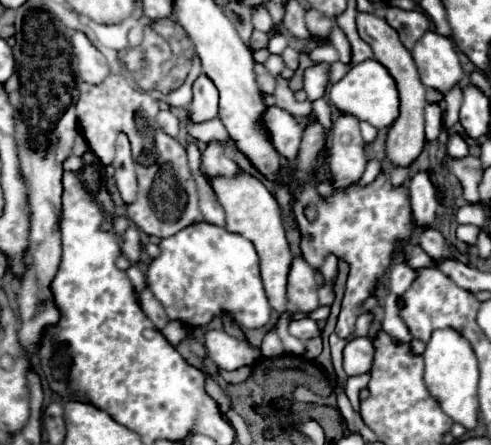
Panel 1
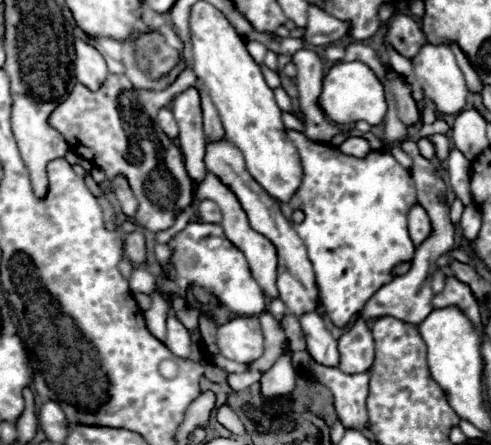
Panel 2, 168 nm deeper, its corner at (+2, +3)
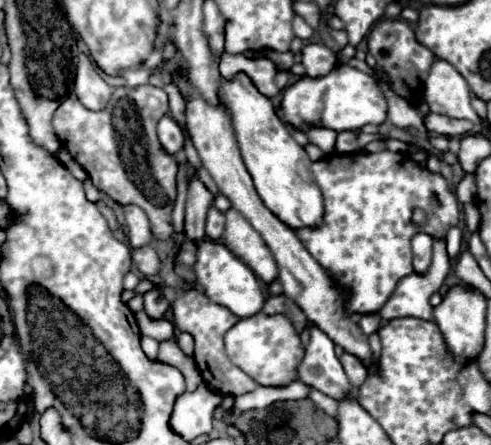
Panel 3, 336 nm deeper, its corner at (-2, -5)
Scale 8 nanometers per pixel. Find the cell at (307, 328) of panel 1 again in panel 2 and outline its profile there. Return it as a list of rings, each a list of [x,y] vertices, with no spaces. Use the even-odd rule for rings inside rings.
[[[318,312],[302,314],[302,316],[300,316],[300,326],[302,326],[304,336],[306,336],[308,354],[310,354],[316,362],[320,362],[320,364],[338,366],[336,340],[334,340],[332,334],[326,330],[320,314],[318,314]]]

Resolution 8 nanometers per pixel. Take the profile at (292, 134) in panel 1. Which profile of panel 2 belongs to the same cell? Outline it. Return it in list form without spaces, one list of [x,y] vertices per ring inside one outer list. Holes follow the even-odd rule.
[[[290,130],[288,140],[298,148],[304,176],[298,192],[284,204],[280,204],[282,214],[290,220],[292,212],[296,208],[302,208],[306,218],[302,224],[292,224],[296,234],[302,238],[308,258],[316,272],[316,284],[320,290],[320,304],[324,306],[330,320],[344,328],[348,320],[364,308],[366,300],[384,284],[392,280],[390,270],[402,262],[410,260],[414,256],[416,246],[412,244],[408,236],[406,216],[408,210],[416,204],[416,190],[414,180],[408,170],[404,170],[396,158],[386,150],[372,150],[366,158],[352,158],[336,152],[332,144],[316,144],[308,140],[302,132]]]

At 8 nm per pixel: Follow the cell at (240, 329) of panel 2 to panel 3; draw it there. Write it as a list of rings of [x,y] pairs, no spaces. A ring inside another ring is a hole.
[[[258,312],[254,316],[238,320],[224,336],[228,358],[244,370],[250,378],[254,378],[262,386],[284,386],[290,380],[298,380],[296,368],[304,358],[302,340],[292,326],[292,322],[284,314],[264,314]]]

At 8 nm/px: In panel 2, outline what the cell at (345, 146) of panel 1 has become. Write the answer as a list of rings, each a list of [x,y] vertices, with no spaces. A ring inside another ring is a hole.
[[[348,136],[340,146],[338,152],[346,154],[346,156],[354,156],[354,158],[364,158],[370,154],[370,142],[362,136]]]

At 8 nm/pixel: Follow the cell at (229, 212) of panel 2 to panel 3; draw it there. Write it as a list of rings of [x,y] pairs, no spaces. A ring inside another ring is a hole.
[[[234,208],[226,212],[226,230],[222,242],[236,256],[240,256],[240,260],[246,262],[264,284],[270,284],[278,276],[278,266],[268,244],[252,228],[252,224]]]

